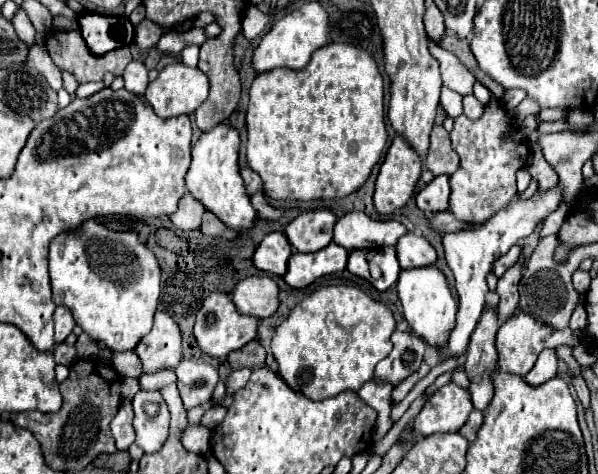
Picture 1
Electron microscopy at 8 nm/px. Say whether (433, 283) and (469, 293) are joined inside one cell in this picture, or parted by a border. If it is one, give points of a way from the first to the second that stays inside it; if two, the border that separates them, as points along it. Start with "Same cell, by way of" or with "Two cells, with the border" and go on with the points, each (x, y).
Two cells, with the border (439, 351), (444, 350), (448, 346), (452, 329), (456, 324), (459, 302), (454, 291)

